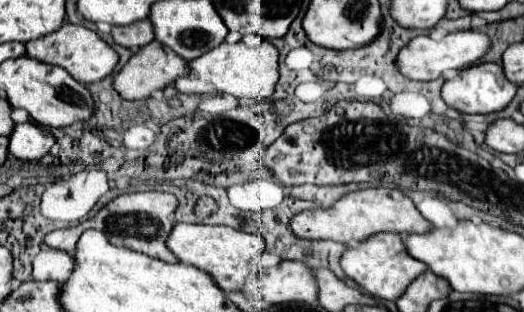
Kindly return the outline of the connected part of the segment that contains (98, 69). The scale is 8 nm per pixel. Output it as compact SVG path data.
M63 22L59 30L47 34L47 36L29 40L25 44L25 52L29 58L65 68L81 84L91 84L91 82L103 80L105 76L109 76L115 70L115 66L119 62L117 52L109 44L105 44L93 30L89 30L85 26L75 26L71 22Z

